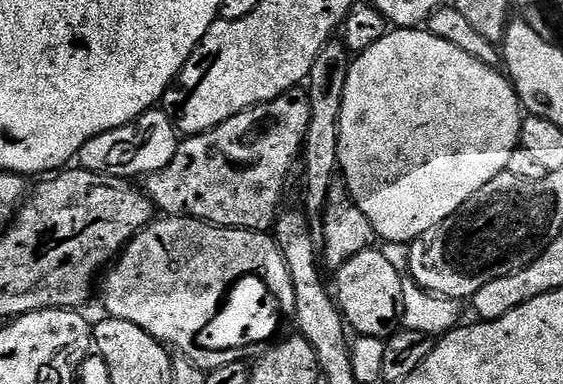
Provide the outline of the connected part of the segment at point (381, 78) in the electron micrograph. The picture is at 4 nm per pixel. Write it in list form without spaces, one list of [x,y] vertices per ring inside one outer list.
[[[398,27],[396,30],[386,31],[385,36],[375,42],[375,46],[360,53],[350,63],[347,90],[343,90],[343,110],[339,118],[339,172],[349,187],[349,195],[353,197],[359,210],[367,214],[367,222],[371,222],[374,233],[382,241],[408,245],[415,238],[427,234],[427,230],[439,226],[439,222],[451,218],[451,214],[455,214],[455,210],[459,210],[459,206],[463,206],[467,198],[483,190],[483,186],[487,186],[491,178],[505,171],[507,162],[511,162],[511,154],[519,146],[523,109],[508,75],[497,71],[494,65],[479,62],[479,58],[471,58],[467,50],[459,50],[459,46],[451,46],[451,42],[443,42],[443,38],[420,27]]]

